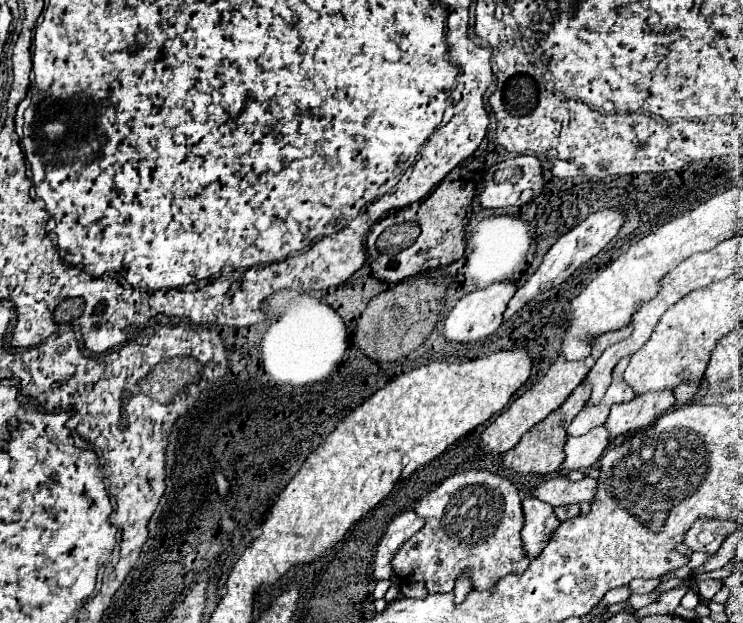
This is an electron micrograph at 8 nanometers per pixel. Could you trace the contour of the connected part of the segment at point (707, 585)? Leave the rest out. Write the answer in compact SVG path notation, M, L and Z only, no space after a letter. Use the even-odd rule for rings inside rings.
M706 578L698 584L698 592L704 600L710 600L720 588L722 588L722 580L712 580L712 578Z

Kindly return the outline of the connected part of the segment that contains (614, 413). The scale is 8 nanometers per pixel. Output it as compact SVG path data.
M650 392L644 396L636 396L628 404L612 406L604 422L604 428L608 430L610 440L616 440L628 432L650 426L670 406L674 406L672 392Z

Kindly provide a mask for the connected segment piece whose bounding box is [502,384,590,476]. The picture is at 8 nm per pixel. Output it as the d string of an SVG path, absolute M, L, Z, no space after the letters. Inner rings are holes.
M580 384L562 406L558 406L554 412L550 412L550 416L546 416L536 428L532 428L532 432L524 434L524 440L520 440L520 444L512 450L508 450L502 458L502 466L514 472L522 472L522 474L534 474L534 476L546 476L552 474L560 468L560 464L564 462L564 440L566 440L566 428L570 424L570 420L582 410L584 402L590 396L590 388L588 384Z

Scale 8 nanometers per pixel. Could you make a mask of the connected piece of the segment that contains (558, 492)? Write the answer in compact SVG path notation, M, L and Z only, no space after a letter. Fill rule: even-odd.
M558 476L538 484L534 488L534 496L552 506L572 506L582 502L592 504L596 498L596 478L586 476L580 482L568 482L566 476Z

